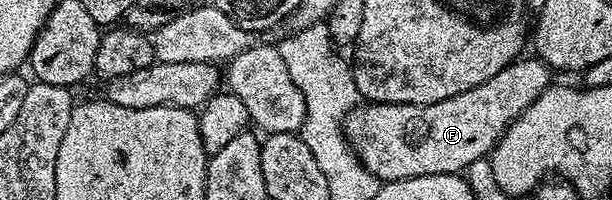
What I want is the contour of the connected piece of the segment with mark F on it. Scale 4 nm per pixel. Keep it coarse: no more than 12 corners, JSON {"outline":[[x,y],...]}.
{"outline":[[522,56],[439,104],[358,104],[343,133],[384,184],[461,174],[551,85]]}

